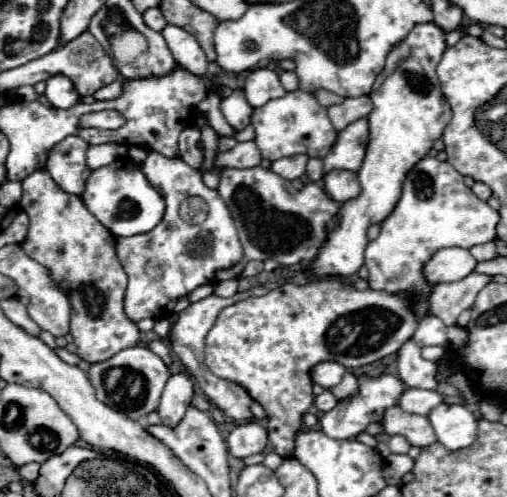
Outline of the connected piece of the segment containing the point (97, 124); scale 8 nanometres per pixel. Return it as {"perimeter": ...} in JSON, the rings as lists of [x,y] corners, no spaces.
{"perimeter":[[[105,110],[105,112],[91,112],[91,114],[85,114],[79,122],[79,126],[87,128],[87,126],[93,126],[93,128],[109,128],[109,130],[115,130],[119,126],[123,126],[125,120],[119,112],[115,110]]]}

